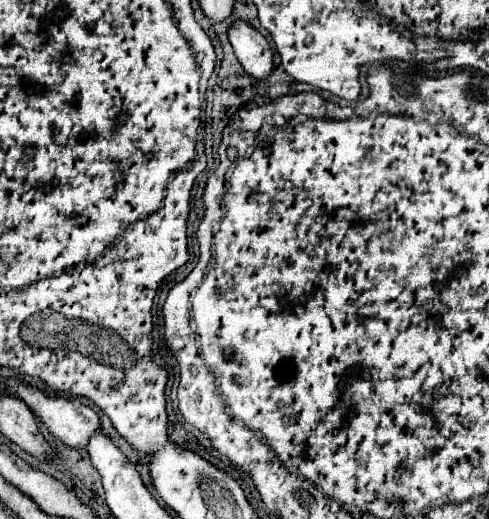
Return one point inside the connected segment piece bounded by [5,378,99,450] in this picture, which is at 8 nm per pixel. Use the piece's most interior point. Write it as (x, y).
(73, 423)

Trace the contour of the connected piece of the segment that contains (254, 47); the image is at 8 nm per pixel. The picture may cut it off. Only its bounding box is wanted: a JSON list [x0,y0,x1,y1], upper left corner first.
[229,20,273,80]

